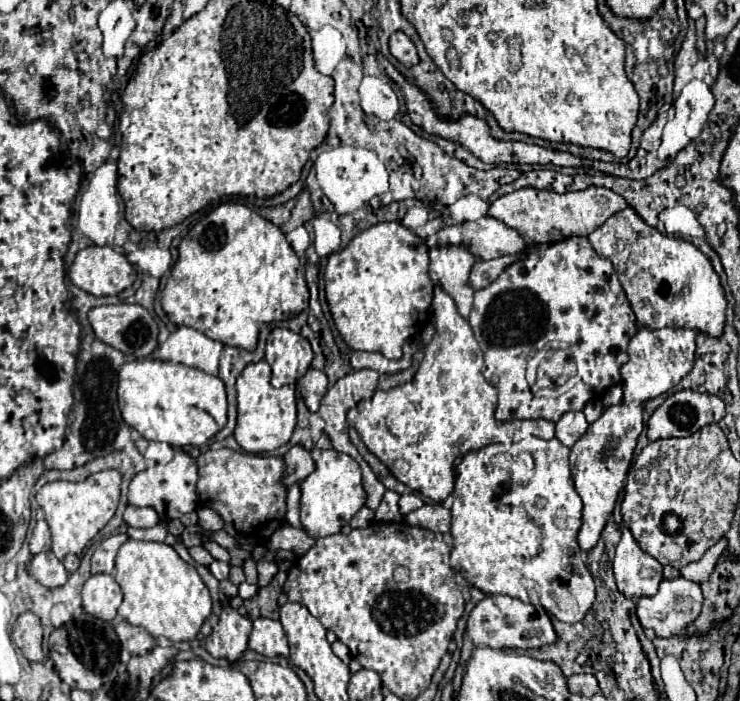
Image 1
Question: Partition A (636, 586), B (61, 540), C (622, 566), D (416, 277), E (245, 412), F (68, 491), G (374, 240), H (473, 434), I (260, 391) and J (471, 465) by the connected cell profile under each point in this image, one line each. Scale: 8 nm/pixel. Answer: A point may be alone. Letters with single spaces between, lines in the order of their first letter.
A C
B F
D G
E I
H
J

